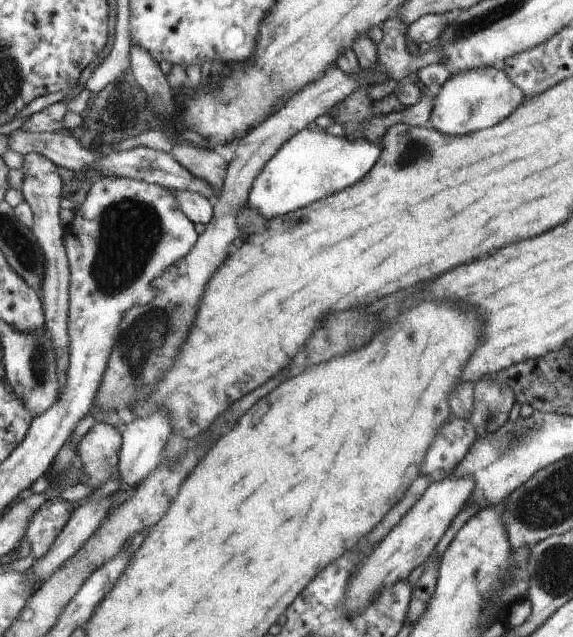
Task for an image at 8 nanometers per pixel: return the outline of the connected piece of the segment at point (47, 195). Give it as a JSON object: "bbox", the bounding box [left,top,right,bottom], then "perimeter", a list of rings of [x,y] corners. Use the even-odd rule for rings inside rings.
{"bbox":[20,152,70,388],"perimeter":[[[36,152],[24,155],[20,170],[24,174],[20,190],[22,190],[25,201],[30,205],[33,212],[34,226],[32,230],[38,244],[40,244],[40,248],[42,248],[44,266],[46,266],[42,288],[40,288],[42,304],[45,304],[46,330],[50,333],[52,344],[54,344],[57,355],[60,357],[57,363],[60,365],[61,388],[66,388],[66,372],[68,372],[68,362],[70,362],[70,354],[68,354],[68,346],[70,346],[70,338],[68,338],[70,270],[63,245],[63,228],[60,226],[58,219],[63,182],[58,167],[49,158]]]}

